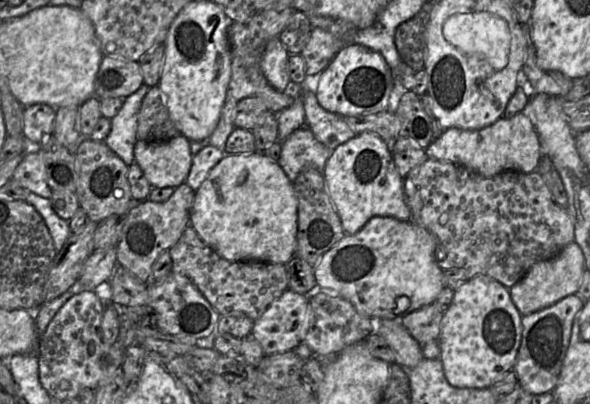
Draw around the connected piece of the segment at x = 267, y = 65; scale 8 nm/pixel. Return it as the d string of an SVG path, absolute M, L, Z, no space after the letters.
M278 37L270 40L261 59L261 70L268 83L279 92L284 92L291 81L288 73L288 51Z

